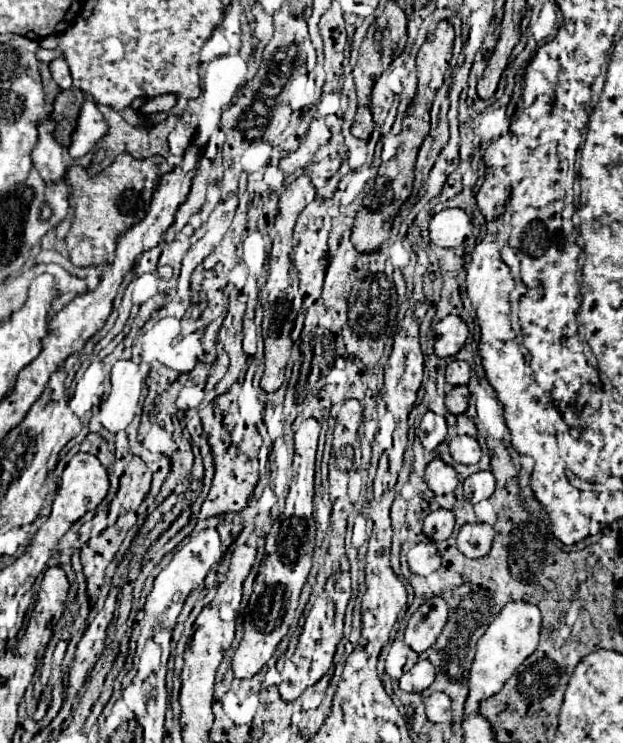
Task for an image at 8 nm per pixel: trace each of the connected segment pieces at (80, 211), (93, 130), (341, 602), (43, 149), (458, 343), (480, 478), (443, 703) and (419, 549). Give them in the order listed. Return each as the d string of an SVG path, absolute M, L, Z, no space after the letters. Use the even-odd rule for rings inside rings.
M120 154L106 170L96 176L88 176L82 166L72 166L66 176L74 196L74 220L66 236L70 262L74 266L108 264L114 256L118 238L146 216L154 182L160 178L160 174L170 170L170 164L162 156L136 160L130 154Z
M88 98L82 106L82 112L78 118L78 128L72 134L72 144L68 148L70 156L80 158L80 156L88 154L106 132L108 132L108 122L104 120L96 102Z
M338 556L338 564L334 564L332 570L334 570L334 576L338 576L338 578L332 578L332 582L334 582L332 592L326 590L320 598L316 598L316 602L314 602L308 618L306 618L306 624L304 624L304 628L300 632L294 656L290 660L286 660L286 664L284 664L282 682L280 682L280 696L284 700L288 700L288 702L296 700L300 696L300 692L304 692L308 686L316 684L328 672L328 668L332 666L336 646L338 646L338 642L342 638L344 610L346 610L346 604L350 600L348 576L346 576L350 566L348 566L346 556ZM338 570L342 570L342 572L338 572Z
M50 118L44 120L38 132L38 144L32 150L34 168L46 184L56 184L66 176L66 162L62 156L62 146L54 140L54 122Z
M446 316L434 326L436 344L434 354L440 358L454 356L468 338L468 328L460 316Z
M490 470L476 472L464 480L464 496L468 502L476 504L484 498L490 498L494 492L494 486L496 486L496 480Z
M434 692L426 702L426 716L430 722L450 722L450 698L444 692Z
M420 542L412 546L406 558L408 558L408 568L418 576L428 576L440 568L440 554L434 542Z

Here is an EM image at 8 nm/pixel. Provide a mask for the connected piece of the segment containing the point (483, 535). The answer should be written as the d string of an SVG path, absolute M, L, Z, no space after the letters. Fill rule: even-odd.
M464 524L458 532L458 550L466 558L482 558L490 552L494 540L494 528L490 524Z

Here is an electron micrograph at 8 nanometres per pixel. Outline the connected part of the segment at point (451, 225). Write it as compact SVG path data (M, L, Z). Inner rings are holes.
M446 208L430 220L430 240L436 246L460 246L472 236L472 222L460 208Z

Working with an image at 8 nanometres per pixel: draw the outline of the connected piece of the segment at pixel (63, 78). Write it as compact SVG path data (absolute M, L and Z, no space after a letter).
M62 58L52 60L52 62L50 62L50 72L52 72L54 82L56 82L60 88L68 90L68 88L72 86L72 76L70 76L70 70L68 70L66 60L62 60Z

